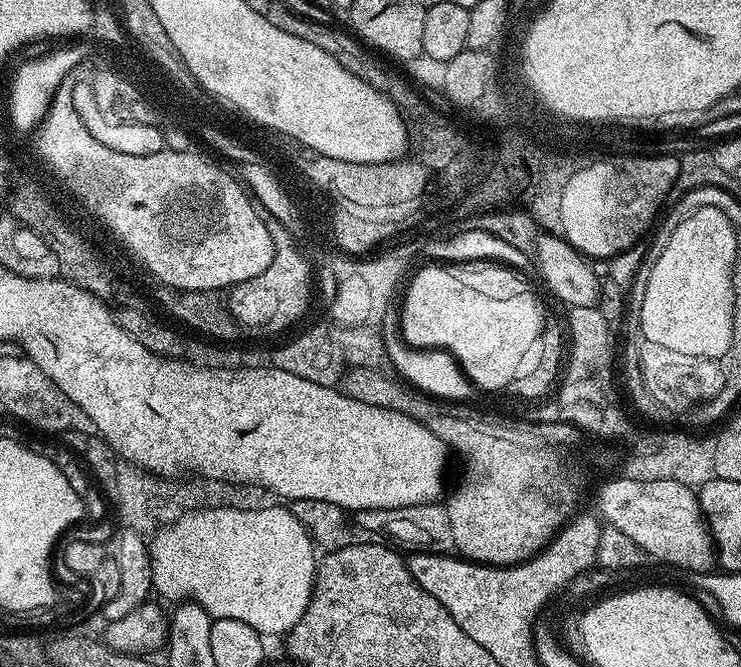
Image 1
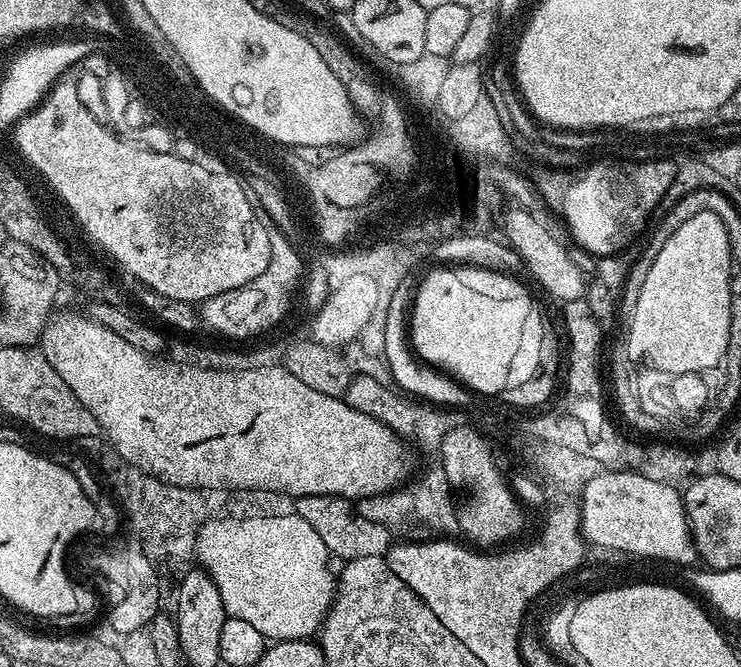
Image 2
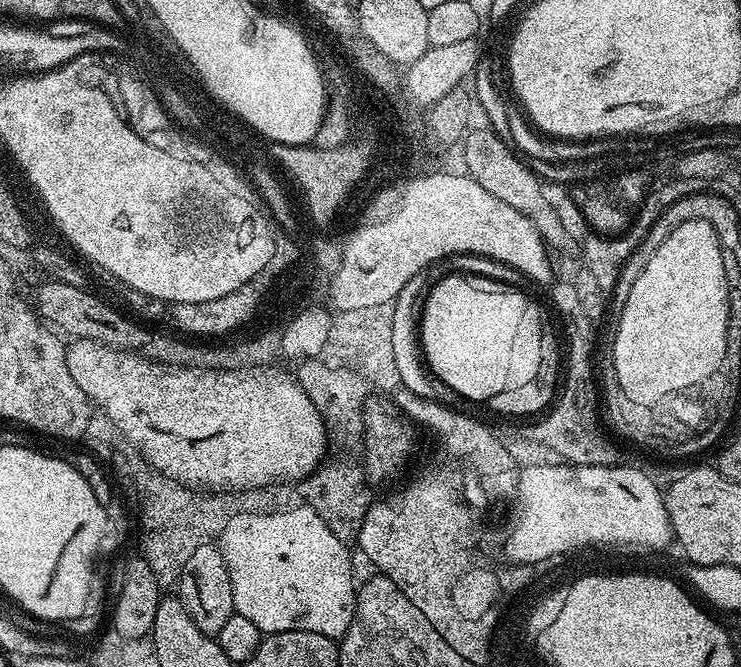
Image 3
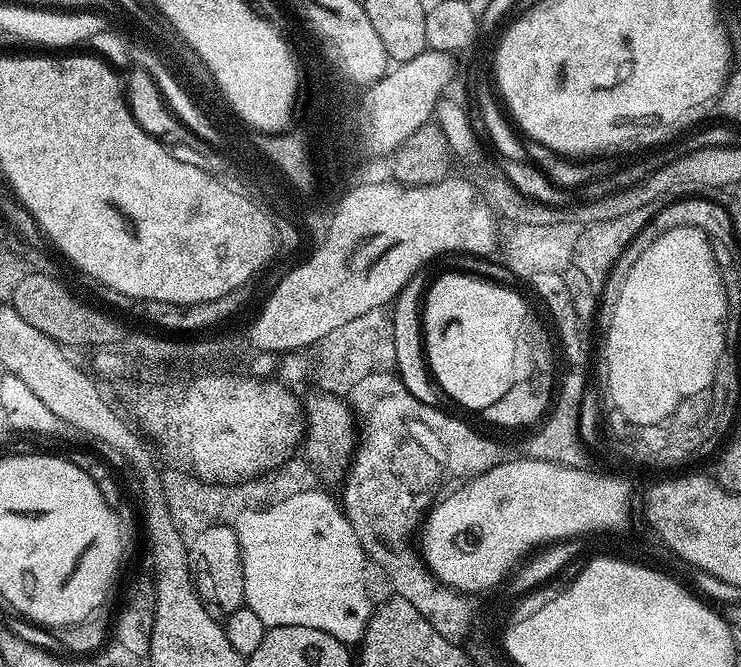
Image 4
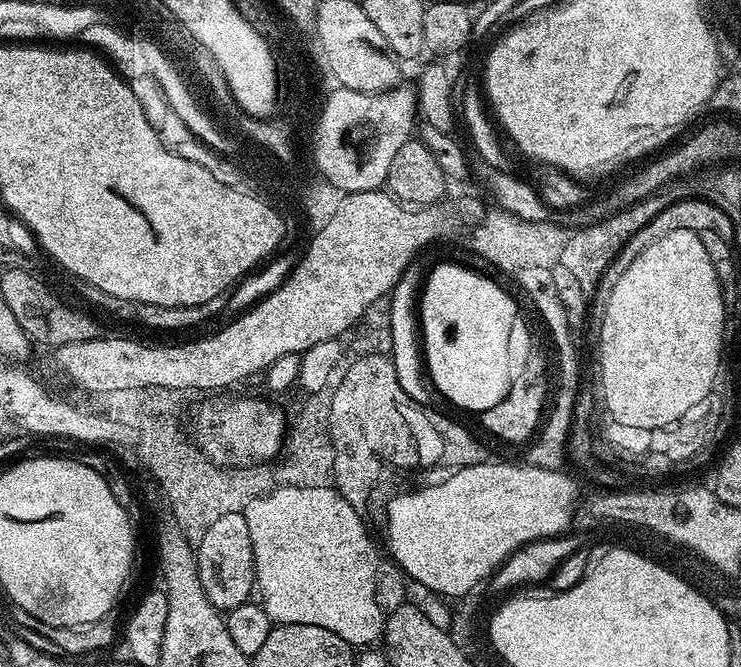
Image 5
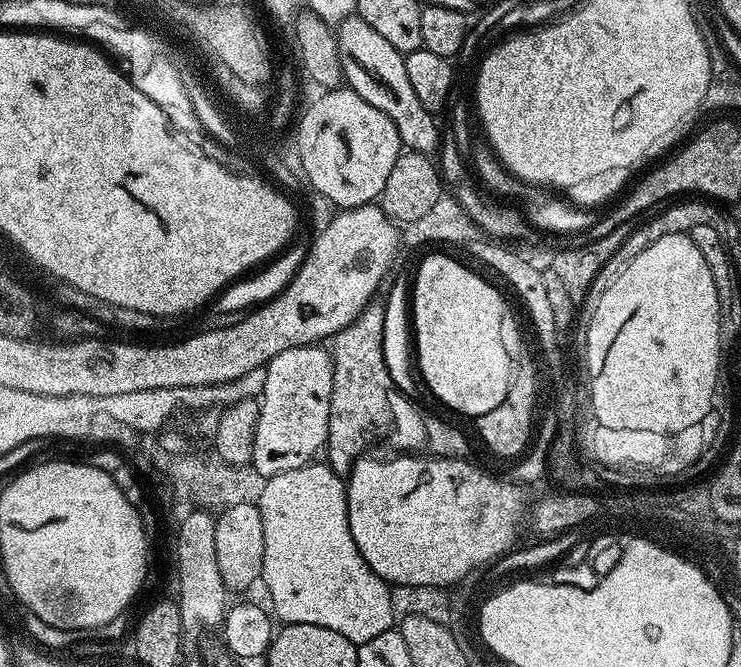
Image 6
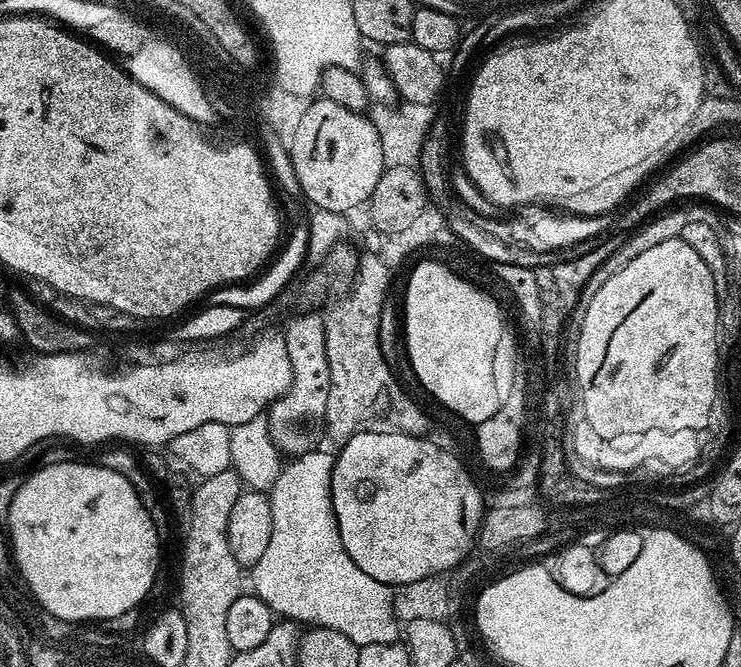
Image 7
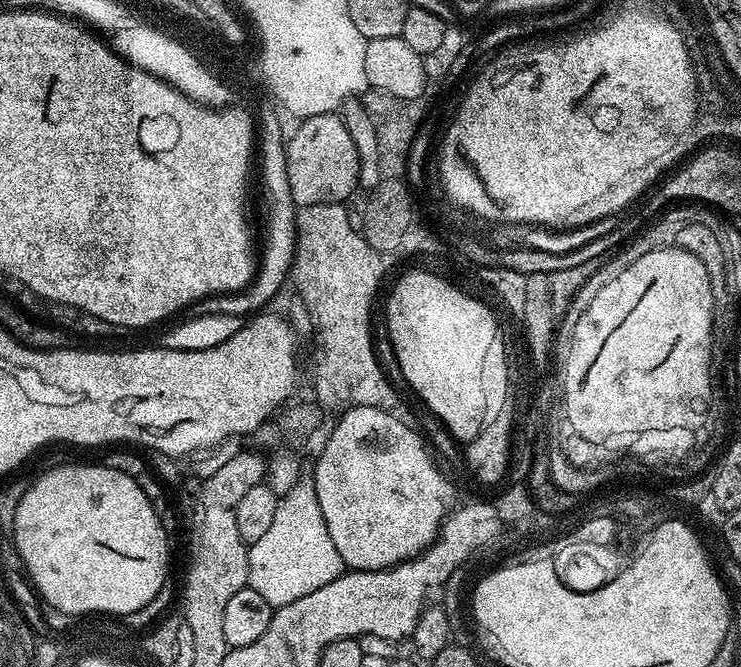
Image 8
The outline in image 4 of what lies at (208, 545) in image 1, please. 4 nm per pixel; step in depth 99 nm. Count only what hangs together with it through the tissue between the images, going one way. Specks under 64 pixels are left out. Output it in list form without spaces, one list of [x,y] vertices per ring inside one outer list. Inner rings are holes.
[[[320,490],[297,494],[280,505],[259,512],[240,513],[234,519],[244,575],[244,603],[262,618],[265,629],[278,626],[314,626],[333,636],[340,632],[340,640],[348,632],[348,645],[359,645],[374,611],[368,601],[368,588],[364,585],[366,557],[354,526],[350,526],[341,505],[336,504]]]

